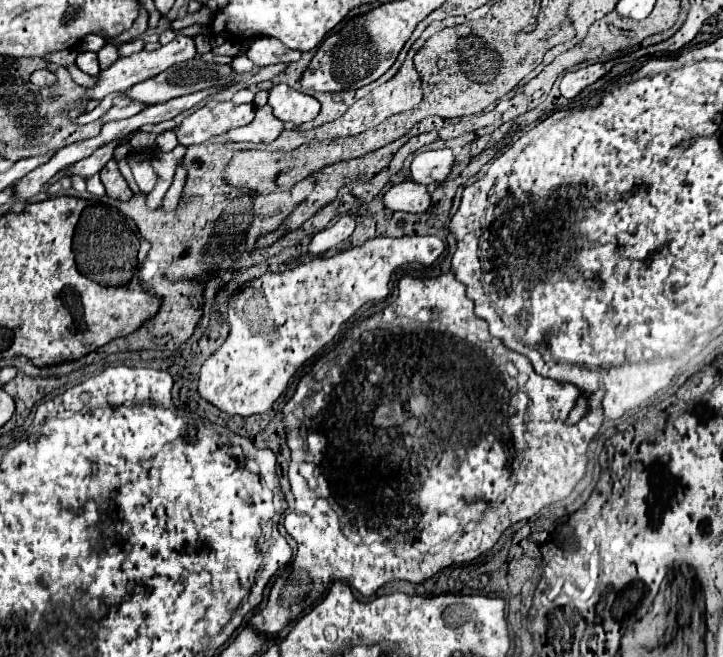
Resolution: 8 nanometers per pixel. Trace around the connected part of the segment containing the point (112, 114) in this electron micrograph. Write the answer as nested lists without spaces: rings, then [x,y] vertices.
[[[117,100],[115,106],[111,106],[111,110],[101,118],[103,124],[111,122],[111,120],[121,120],[121,118],[129,118],[129,116],[135,116],[137,112],[141,112],[145,108],[145,104],[141,102],[131,102],[131,100]]]

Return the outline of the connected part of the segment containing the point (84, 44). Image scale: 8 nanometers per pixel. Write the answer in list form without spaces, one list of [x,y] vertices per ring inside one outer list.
[[[89,34],[89,36],[85,36],[85,38],[79,42],[77,50],[79,50],[79,52],[85,52],[85,50],[89,50],[89,52],[99,52],[105,44],[107,44],[107,40],[105,40],[103,36]]]

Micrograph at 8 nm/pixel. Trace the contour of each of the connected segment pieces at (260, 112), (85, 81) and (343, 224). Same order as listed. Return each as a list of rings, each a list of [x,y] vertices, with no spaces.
[[[265,104],[263,108],[257,108],[257,114],[251,124],[229,130],[225,136],[229,142],[247,142],[253,138],[253,142],[269,144],[283,132],[283,122],[277,120],[271,112],[271,106]]]
[[[69,64],[69,66],[67,66],[67,70],[69,70],[71,78],[73,78],[73,80],[75,80],[79,86],[89,88],[89,84],[91,84],[91,86],[95,84],[95,82],[93,82],[93,80],[95,80],[95,76],[87,76],[85,72],[81,72],[81,70],[77,68],[77,64]]]
[[[341,216],[337,218],[331,226],[327,226],[325,230],[317,232],[309,244],[309,252],[311,254],[323,254],[331,248],[335,248],[337,244],[341,244],[345,238],[349,238],[355,230],[355,220],[351,216]]]

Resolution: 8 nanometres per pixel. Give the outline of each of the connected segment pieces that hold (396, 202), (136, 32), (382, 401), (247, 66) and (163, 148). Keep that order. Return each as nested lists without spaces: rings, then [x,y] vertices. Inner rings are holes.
[[[403,180],[399,184],[393,184],[383,194],[383,204],[389,210],[425,212],[431,204],[431,196],[423,184],[417,184],[413,180]]]
[[[139,4],[139,16],[135,18],[135,24],[133,24],[129,30],[121,32],[121,36],[117,36],[117,40],[119,40],[119,42],[129,42],[129,40],[133,40],[133,38],[137,38],[137,36],[143,36],[143,34],[147,32],[147,22],[149,22],[149,14],[147,14],[147,10]]]
[[[447,272],[447,274],[441,274],[441,276],[437,276],[437,278],[427,278],[427,280],[419,280],[419,278],[413,278],[413,276],[403,276],[403,278],[401,278],[401,280],[399,280],[399,298],[397,298],[397,302],[395,302],[395,304],[397,304],[397,306],[395,306],[395,310],[393,310],[393,304],[391,304],[391,306],[389,306],[389,308],[385,308],[385,310],[383,310],[383,312],[377,312],[377,314],[375,314],[375,316],[373,316],[373,318],[367,318],[367,320],[365,320],[365,322],[363,322],[363,324],[361,324],[361,326],[355,326],[355,328],[353,328],[353,330],[349,330],[349,334],[347,334],[347,336],[345,336],[345,338],[343,338],[343,342],[341,342],[341,344],[343,344],[343,350],[345,350],[345,352],[343,352],[343,354],[341,354],[341,358],[339,358],[339,360],[337,360],[337,364],[335,364],[335,366],[333,366],[333,368],[331,368],[331,372],[329,372],[329,376],[327,376],[327,378],[325,378],[325,380],[323,380],[323,382],[319,382],[319,384],[317,384],[317,380],[315,380],[315,378],[313,378],[313,374],[305,374],[305,376],[303,376],[303,378],[301,378],[301,380],[299,380],[299,384],[297,384],[297,390],[295,390],[295,394],[293,394],[293,398],[291,398],[291,400],[289,400],[289,402],[287,402],[287,404],[285,404],[285,406],[283,406],[283,409],[282,409],[282,414],[283,414],[283,424],[285,424],[285,428],[287,428],[287,438],[289,438],[289,440],[287,440],[287,445],[288,445],[288,447],[289,447],[289,448],[291,448],[291,462],[289,462],[289,481],[290,481],[290,484],[291,484],[291,490],[293,490],[293,496],[295,496],[295,508],[293,508],[293,512],[291,512],[291,515],[286,515],[286,516],[285,516],[285,519],[284,519],[284,527],[285,527],[285,529],[286,529],[286,531],[287,531],[287,533],[288,533],[288,534],[289,534],[289,535],[290,535],[290,536],[291,536],[291,537],[292,537],[292,538],[293,538],[293,540],[295,540],[295,542],[297,542],[297,556],[295,556],[295,560],[293,560],[293,570],[287,570],[287,572],[285,572],[285,574],[283,574],[283,578],[277,578],[277,580],[275,580],[275,586],[273,586],[273,588],[271,588],[271,594],[269,594],[269,600],[267,600],[267,606],[265,606],[265,608],[263,608],[263,610],[259,610],[259,612],[257,612],[257,614],[253,614],[253,618],[251,618],[251,620],[249,620],[249,624],[251,624],[251,626],[253,626],[253,628],[255,628],[255,630],[257,630],[257,632],[261,632],[261,634],[277,634],[277,632],[279,632],[279,630],[283,630],[283,628],[285,628],[285,626],[287,626],[287,624],[289,624],[289,622],[293,622],[293,620],[295,620],[295,618],[297,618],[297,616],[299,616],[299,614],[301,614],[301,612],[303,612],[303,610],[305,610],[305,600],[307,600],[307,606],[311,606],[311,604],[315,604],[315,602],[317,602],[317,600],[319,600],[319,598],[321,598],[321,596],[323,596],[323,594],[325,594],[325,590],[327,590],[327,588],[329,588],[329,586],[331,586],[331,584],[333,584],[333,582],[335,582],[335,580],[341,580],[341,582],[345,582],[345,584],[349,584],[349,586],[351,586],[351,588],[353,588],[353,590],[357,590],[357,592],[359,592],[359,594],[363,594],[363,596],[369,596],[369,594],[373,594],[373,592],[375,592],[375,590],[377,590],[377,588],[381,588],[381,586],[383,586],[383,584],[387,584],[387,582],[391,582],[391,580],[409,580],[409,582],[423,582],[423,580],[427,580],[427,578],[431,578],[431,576],[433,576],[433,574],[437,574],[437,572],[439,572],[439,570],[443,570],[443,568],[447,568],[447,556],[431,556],[431,552],[451,552],[451,564],[463,564],[463,562],[471,562],[471,560],[473,560],[473,558],[477,558],[477,556],[479,556],[479,554],[483,554],[483,553],[484,553],[484,552],[485,552],[485,550],[489,550],[489,548],[491,548],[491,546],[493,546],[493,544],[495,544],[495,542],[497,542],[497,540],[499,540],[499,536],[501,536],[501,534],[503,534],[503,532],[505,532],[505,530],[507,530],[507,528],[509,528],[509,526],[511,526],[511,524],[515,524],[515,522],[519,522],[519,520],[525,520],[525,518],[531,518],[531,516],[535,516],[535,514],[537,514],[537,512],[539,512],[539,510],[541,510],[541,508],[545,508],[545,506],[549,506],[549,504],[553,504],[553,502],[559,502],[559,500],[563,500],[563,498],[567,498],[567,496],[569,496],[569,494],[571,494],[571,490],[573,490],[573,486],[575,486],[575,484],[577,484],[577,482],[579,482],[579,480],[581,480],[581,478],[583,478],[583,474],[585,474],[585,466],[587,466],[587,446],[589,446],[589,442],[591,442],[591,440],[593,440],[593,436],[595,436],[595,434],[597,434],[597,430],[599,430],[599,426],[601,426],[601,422],[603,422],[603,410],[601,410],[601,406],[599,406],[599,400],[601,400],[601,398],[603,398],[603,392],[595,392],[595,394],[593,394],[593,396],[591,396],[591,400],[589,400],[589,402],[591,402],[591,412],[589,412],[589,414],[587,414],[587,416],[585,416],[585,418],[583,418],[583,420],[581,420],[581,422],[577,422],[577,424],[575,424],[575,426],[565,426],[565,424],[563,424],[563,422],[565,422],[565,418],[567,418],[567,414],[569,414],[569,410],[571,410],[571,408],[573,408],[573,406],[575,406],[575,400],[577,400],[577,396],[579,396],[579,390],[577,390],[577,388],[575,388],[575,386],[571,386],[571,384],[559,384],[559,382],[555,382],[555,380],[551,380],[551,378],[543,378],[543,376],[539,376],[539,374],[535,374],[535,380],[531,380],[531,384],[527,384],[527,394],[525,394],[525,392],[523,392],[523,390],[519,390],[519,388],[517,388],[517,376],[515,376],[515,368],[513,368],[513,356],[517,356],[517,354],[515,354],[515,352],[513,352],[513,350],[509,350],[509,348],[505,348],[505,346],[503,346],[503,342],[501,342],[501,340],[499,340],[499,338],[493,338],[493,336],[491,336],[491,334],[489,334],[489,330],[487,330],[487,322],[483,322],[483,320],[481,320],[481,318],[477,318],[477,316],[475,316],[475,314],[473,314],[473,302],[471,302],[471,300],[469,300],[469,298],[467,298],[467,296],[465,296],[465,286],[463,286],[463,284],[461,284],[461,282],[457,282],[457,280],[455,280],[455,276],[453,276],[453,272]],[[527,402],[529,402],[529,420],[527,420],[527,464],[525,464],[525,470],[523,470],[523,472],[521,472],[521,478],[519,478],[519,480],[517,480],[517,484],[515,484],[515,476],[513,476],[513,472],[511,472],[511,460],[513,460],[513,454],[515,454],[515,452],[519,452],[519,440],[521,440],[521,438],[523,438],[523,434],[521,434],[521,432],[525,432],[525,414],[527,414]],[[303,406],[305,406],[305,414],[307,414],[307,418],[305,418],[305,420],[303,420],[303,424],[305,424],[305,428],[307,428],[307,430],[309,430],[309,434],[307,434],[307,442],[305,442],[305,432],[303,432],[303,426],[301,426],[301,418],[297,418],[297,416],[295,416],[295,414],[293,414],[293,410],[297,410],[297,408],[303,408]],[[305,456],[307,456],[307,460],[309,460],[309,462],[315,462],[315,464],[319,464],[319,468],[321,468],[321,474],[319,474],[319,480],[321,480],[321,484],[319,484],[319,488],[317,488],[317,494],[319,494],[319,496],[327,496],[327,498],[329,498],[329,500],[331,500],[331,508],[333,508],[333,512],[331,512],[331,516],[335,516],[335,520],[333,520],[333,524],[337,524],[337,522],[345,522],[345,524],[349,524],[349,526],[351,526],[351,530],[353,530],[353,532],[355,532],[355,534],[359,534],[359,536],[361,536],[361,540],[363,540],[363,542],[365,542],[365,544],[363,544],[363,542],[351,542],[351,540],[347,540],[347,536],[345,536],[345,534],[343,534],[343,530],[341,530],[341,526],[339,526],[339,524],[337,524],[337,526],[331,526],[331,524],[329,524],[329,516],[327,516],[327,514],[325,514],[325,512],[317,512],[317,510],[315,510],[315,500],[317,500],[317,494],[315,494],[315,492],[313,492],[313,490],[311,490],[311,488],[309,488],[309,484],[307,484],[307,480],[305,480],[305,478],[303,478],[303,476],[301,476],[301,474],[299,474],[299,466],[301,466],[301,464],[303,464],[303,462],[305,462]],[[511,484],[515,484],[515,488],[513,488],[513,490],[511,490],[511,492],[509,492],[509,494],[507,494],[507,496],[505,496],[505,498],[503,498],[503,500],[497,500],[497,498],[499,498],[499,496],[501,496],[501,494],[503,494],[503,492],[505,492],[505,490],[507,490],[507,488],[509,488],[509,486],[511,486]]]
[[[237,54],[237,56],[233,58],[231,68],[233,68],[233,72],[237,72],[237,74],[245,74],[245,76],[255,72],[255,64],[251,64],[251,60],[249,60],[247,56],[243,56],[243,54]]]
[[[163,132],[157,136],[157,144],[155,144],[155,152],[171,152],[177,146],[177,138],[173,132]]]

